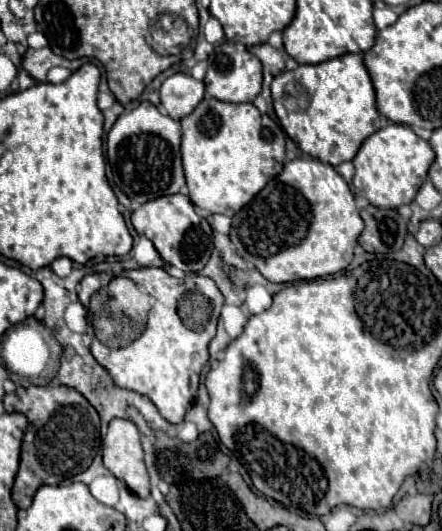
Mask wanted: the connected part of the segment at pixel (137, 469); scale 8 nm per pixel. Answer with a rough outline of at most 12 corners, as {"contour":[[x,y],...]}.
{"contour":[[114,419],[104,467],[138,497],[150,495],[140,431]]}

